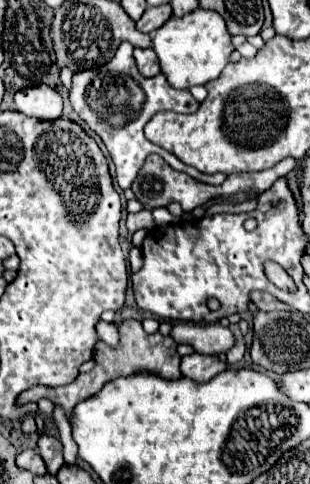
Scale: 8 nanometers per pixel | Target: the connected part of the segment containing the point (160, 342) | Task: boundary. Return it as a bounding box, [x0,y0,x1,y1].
[16,319,182,419]

